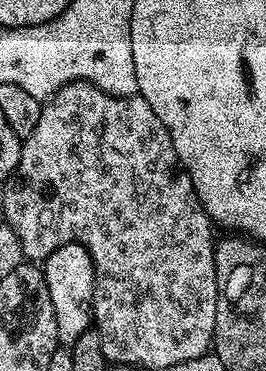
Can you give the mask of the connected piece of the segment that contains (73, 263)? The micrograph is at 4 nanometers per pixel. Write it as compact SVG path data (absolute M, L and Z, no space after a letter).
M66 241L43 258L42 268L46 287L50 291L50 303L54 303L54 319L58 327L61 346L71 347L87 329L93 328L92 300L96 286L96 272L90 251L78 241Z

